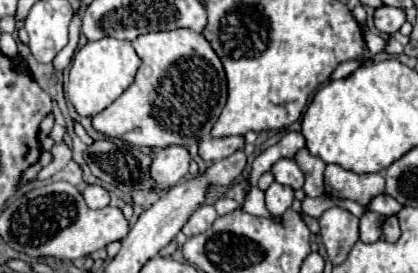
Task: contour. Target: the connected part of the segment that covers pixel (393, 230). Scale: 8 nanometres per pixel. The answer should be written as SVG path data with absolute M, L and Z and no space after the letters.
M389 215L383 221L383 239L395 243L399 239L399 235L401 235L401 231L399 231L399 219L397 219L397 215Z

